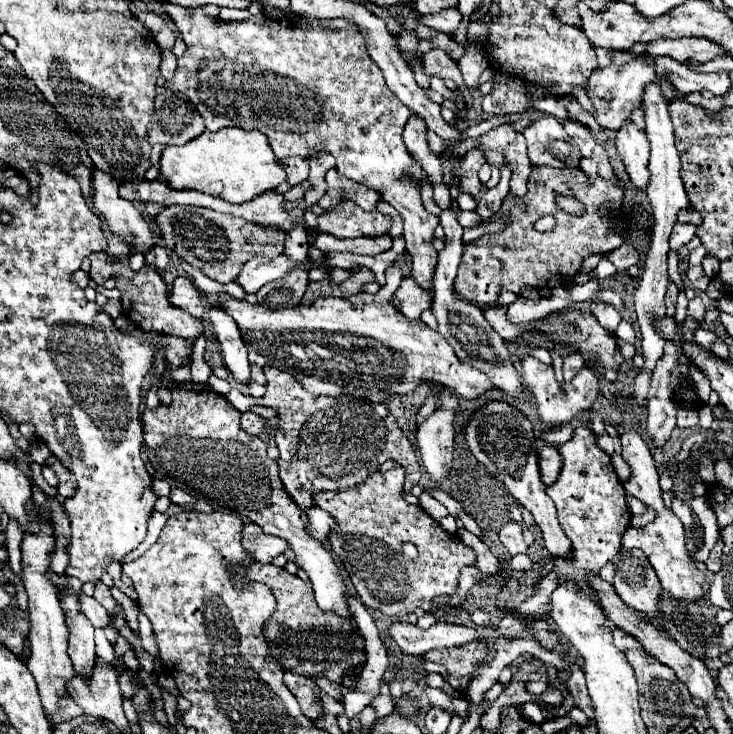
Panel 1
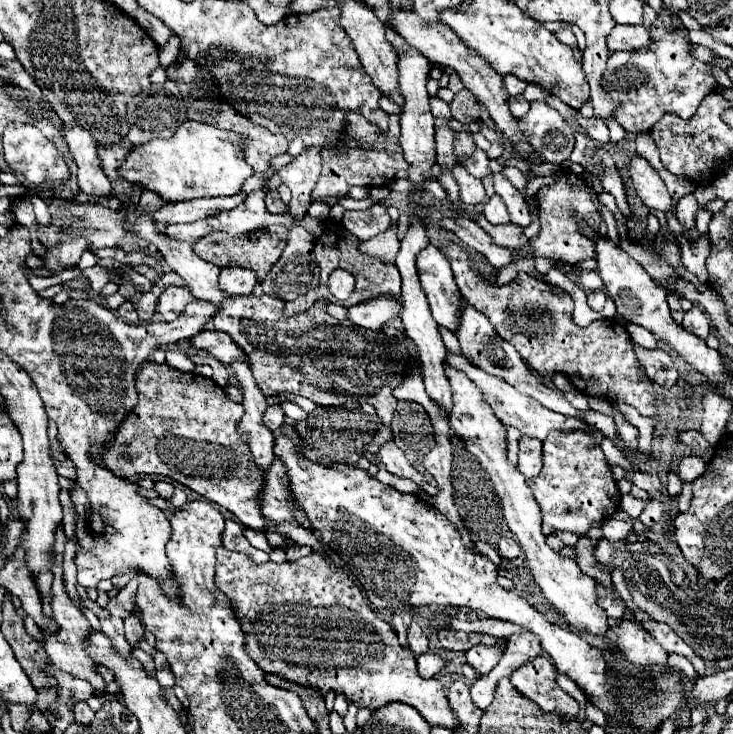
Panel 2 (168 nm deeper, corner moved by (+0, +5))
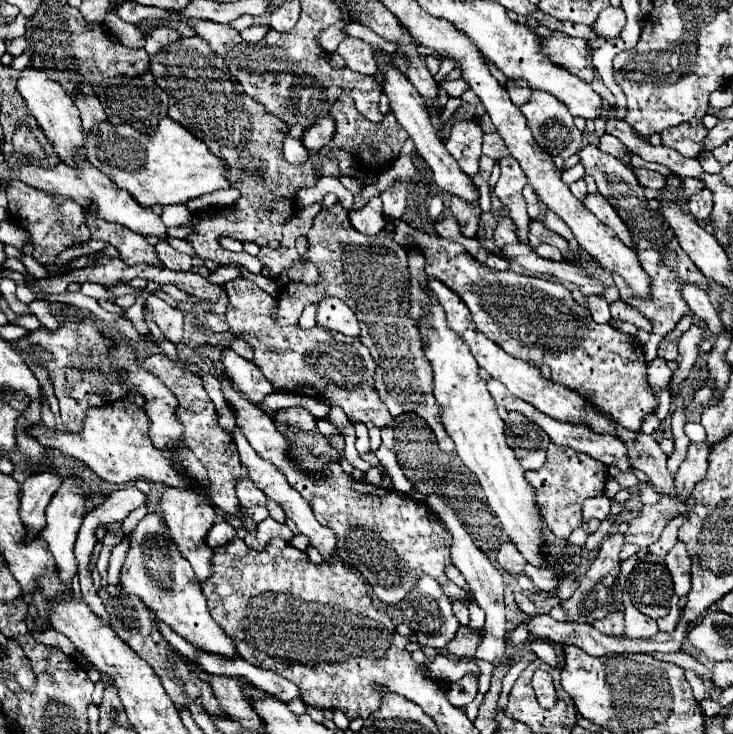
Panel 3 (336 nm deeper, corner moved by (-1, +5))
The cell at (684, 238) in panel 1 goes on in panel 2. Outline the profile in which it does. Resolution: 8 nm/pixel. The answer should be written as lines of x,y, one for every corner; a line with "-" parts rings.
689,193
689,195
685,195
685,197
679,199
679,203
677,203
677,219
679,219
679,223
681,223
681,227
685,231
687,229
691,231
695,227
695,215
697,215
697,211
699,211
699,203
697,203
697,199
695,199
693,193

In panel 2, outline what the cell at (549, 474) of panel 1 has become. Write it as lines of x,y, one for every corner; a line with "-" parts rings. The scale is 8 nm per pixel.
519,439
519,471
525,479
533,479
543,469
543,443
539,439

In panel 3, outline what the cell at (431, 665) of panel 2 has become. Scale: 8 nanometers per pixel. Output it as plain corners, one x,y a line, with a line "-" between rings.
438,655
432,663
426,665
432,679
444,681
444,683
456,683
467,674
481,675
478,666
472,661
460,661
460,659
448,659
446,655

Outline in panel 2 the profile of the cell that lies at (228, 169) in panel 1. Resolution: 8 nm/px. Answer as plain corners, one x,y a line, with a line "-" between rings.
187,121
181,127
177,127
177,135
173,135
171,141
155,139
151,143
145,143
145,147
131,149
127,161
119,167
119,173
129,183
141,183
143,187
157,191
161,197
169,201
191,201
197,197
227,197
241,191
243,183
253,175
253,169
245,161
245,137
235,131
217,129
207,123
199,121

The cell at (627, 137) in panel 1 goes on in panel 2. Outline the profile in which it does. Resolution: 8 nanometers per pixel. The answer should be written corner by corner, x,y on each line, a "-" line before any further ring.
635,155
629,161
629,173
637,195
647,207
653,207
659,211
671,209
671,197
665,183
661,181
659,173
651,167
651,163
643,155

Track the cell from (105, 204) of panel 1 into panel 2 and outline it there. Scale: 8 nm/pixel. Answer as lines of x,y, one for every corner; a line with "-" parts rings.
79,125
65,127
63,137
71,149
71,155
79,167
77,179
79,179
79,189
95,199
109,199
115,197
111,181
107,179
101,159
97,153
97,143
93,141
91,133
87,129
81,129

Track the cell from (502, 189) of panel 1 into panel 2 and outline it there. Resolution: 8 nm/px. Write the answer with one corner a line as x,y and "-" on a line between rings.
493,195
485,205
483,205
483,215
489,223
493,225
501,225
501,223
509,223
509,215
507,215
507,207
505,201
497,195

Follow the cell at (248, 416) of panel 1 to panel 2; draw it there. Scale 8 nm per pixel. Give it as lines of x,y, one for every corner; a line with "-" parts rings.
269,405
267,411
265,411
265,415
263,415
263,423
265,423
271,431
275,431
283,421
285,421
285,413
281,411
281,407
279,407
279,405

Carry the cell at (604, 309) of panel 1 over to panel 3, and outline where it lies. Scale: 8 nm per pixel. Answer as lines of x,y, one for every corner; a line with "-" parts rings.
586,297
586,303
588,303
588,309
592,313
592,319
596,323
608,323
610,321
610,311
608,311
608,303
602,299
602,297

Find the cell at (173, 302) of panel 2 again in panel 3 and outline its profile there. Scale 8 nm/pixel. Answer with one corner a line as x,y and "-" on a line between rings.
150,295
144,305
144,309
150,309
152,321
160,327
162,335
172,341
174,345
182,343
182,333
184,333
184,315
178,309
172,309
166,301

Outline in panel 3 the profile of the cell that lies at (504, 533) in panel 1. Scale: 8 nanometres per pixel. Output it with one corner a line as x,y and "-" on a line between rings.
504,543
500,549
498,549
498,555
496,555
500,567
506,571
506,573
512,573
512,575
520,575
524,571
524,565
526,565
526,559
522,557
522,553
516,549
514,543

